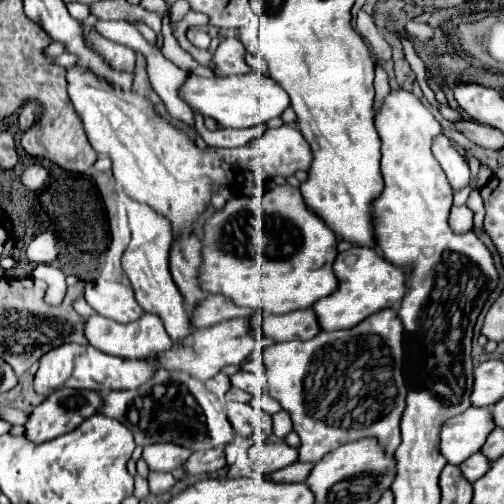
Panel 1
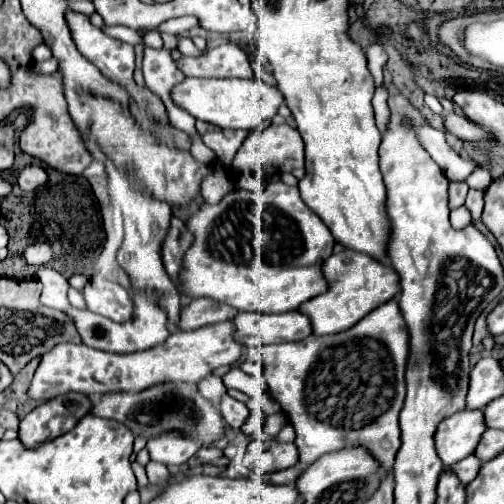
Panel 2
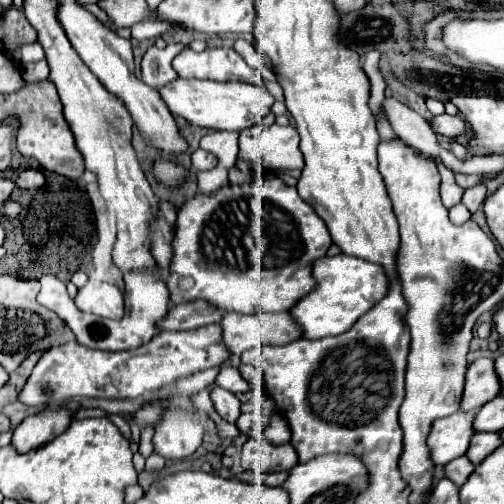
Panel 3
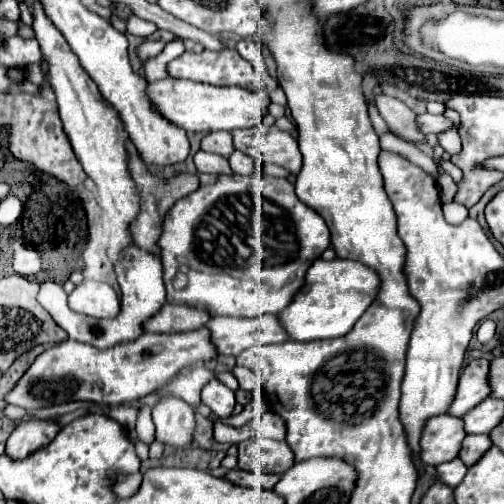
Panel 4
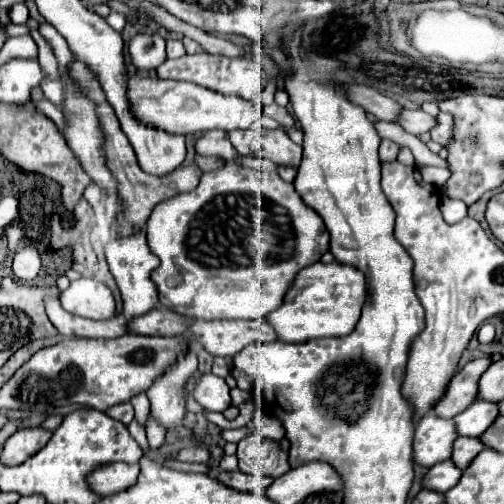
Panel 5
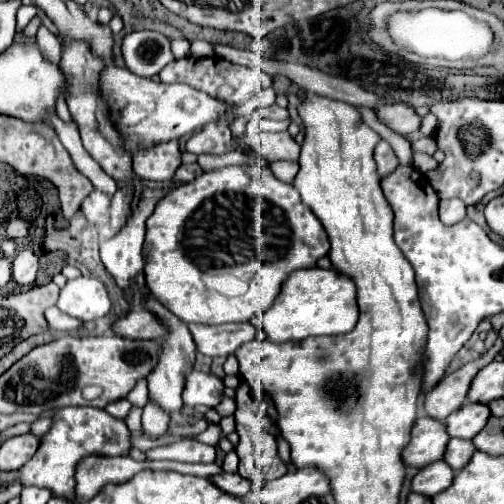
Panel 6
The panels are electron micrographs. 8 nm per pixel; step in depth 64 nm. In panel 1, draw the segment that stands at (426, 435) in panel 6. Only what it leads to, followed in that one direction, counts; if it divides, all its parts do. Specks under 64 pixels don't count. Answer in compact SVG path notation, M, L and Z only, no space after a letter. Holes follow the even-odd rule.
M468 408L460 416L444 422L440 432L440 452L448 464L462 464L468 456L476 454L488 434L494 430L492 414L488 408Z

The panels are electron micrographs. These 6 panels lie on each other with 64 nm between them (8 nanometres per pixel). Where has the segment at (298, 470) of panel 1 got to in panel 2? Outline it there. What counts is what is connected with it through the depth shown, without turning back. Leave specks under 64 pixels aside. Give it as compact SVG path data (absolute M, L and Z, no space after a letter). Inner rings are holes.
M292 466L292 468L286 468L286 470L280 470L280 472L272 472L272 474L266 474L262 476L266 482L270 484L292 484L300 474L300 468Z

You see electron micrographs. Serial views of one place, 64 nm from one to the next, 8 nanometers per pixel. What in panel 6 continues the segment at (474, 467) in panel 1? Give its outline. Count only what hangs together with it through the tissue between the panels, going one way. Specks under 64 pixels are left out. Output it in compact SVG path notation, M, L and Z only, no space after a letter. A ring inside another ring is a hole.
M438 460L438 462L424 466L412 478L410 490L416 494L422 494L422 496L434 496L434 494L442 492L444 488L448 488L452 484L452 478L454 478L454 470L446 462Z

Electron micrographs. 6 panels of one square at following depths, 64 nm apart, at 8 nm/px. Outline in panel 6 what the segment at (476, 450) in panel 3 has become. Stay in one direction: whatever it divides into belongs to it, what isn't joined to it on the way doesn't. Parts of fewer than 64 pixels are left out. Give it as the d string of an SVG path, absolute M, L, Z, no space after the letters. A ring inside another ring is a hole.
M452 438L446 452L444 452L444 462L448 466L452 466L452 470L462 470L464 464L470 460L474 452L474 444L472 440L460 440L460 438Z

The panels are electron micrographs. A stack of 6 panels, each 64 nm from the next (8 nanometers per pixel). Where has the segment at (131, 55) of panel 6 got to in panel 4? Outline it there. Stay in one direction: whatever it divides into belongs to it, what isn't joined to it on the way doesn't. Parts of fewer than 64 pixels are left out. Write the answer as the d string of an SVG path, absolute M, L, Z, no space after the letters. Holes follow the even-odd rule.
M144 40L144 42L140 42L140 46L138 46L136 54L138 54L140 62L144 64L144 62L148 62L148 60L156 58L162 50L164 50L164 44L162 44L160 40Z

